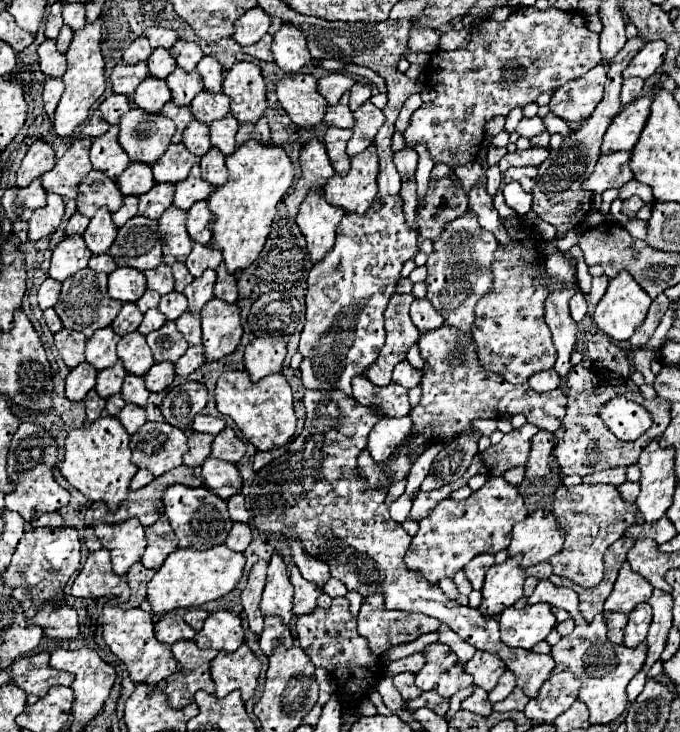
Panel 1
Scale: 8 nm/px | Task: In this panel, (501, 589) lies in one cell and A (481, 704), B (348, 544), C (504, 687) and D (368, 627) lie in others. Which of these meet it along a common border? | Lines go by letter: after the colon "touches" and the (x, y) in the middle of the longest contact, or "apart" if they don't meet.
A: apart
B: touches (485, 615)
C: apart
D: apart

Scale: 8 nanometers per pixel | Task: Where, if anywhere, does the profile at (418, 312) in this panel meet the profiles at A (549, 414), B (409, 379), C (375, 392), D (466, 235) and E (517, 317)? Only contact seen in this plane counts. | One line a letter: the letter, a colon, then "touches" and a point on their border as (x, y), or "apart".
A: touches (433, 329)
B: apart
C: apart
D: touches (435, 309)
E: apart

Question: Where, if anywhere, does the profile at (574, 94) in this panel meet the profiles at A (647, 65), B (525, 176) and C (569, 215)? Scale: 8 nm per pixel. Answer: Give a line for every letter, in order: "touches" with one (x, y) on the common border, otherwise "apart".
A: apart
B: apart
C: touches (601, 98)

